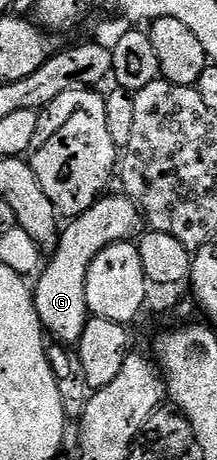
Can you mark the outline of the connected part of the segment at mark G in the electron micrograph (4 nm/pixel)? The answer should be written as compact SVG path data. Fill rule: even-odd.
M124 194L109 195L102 195L101 199L96 200L83 214L72 217L66 223L69 224L66 228L64 225L63 231L57 238L57 249L44 261L43 267L36 277L37 284L35 280L32 285L35 310L41 319L42 328L52 339L54 336L55 339L62 340L69 346L76 345L77 339L83 334L83 326L87 326L91 315L87 306L87 270L91 270L91 262L95 262L97 255L103 250L107 250L107 246L132 241L143 228L141 209L128 196Z

